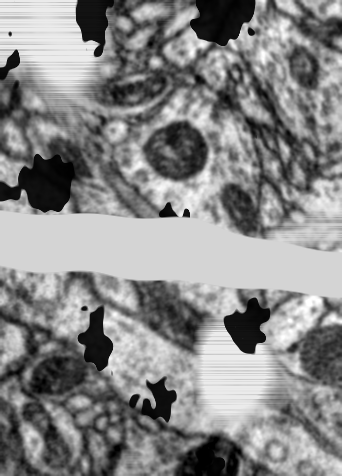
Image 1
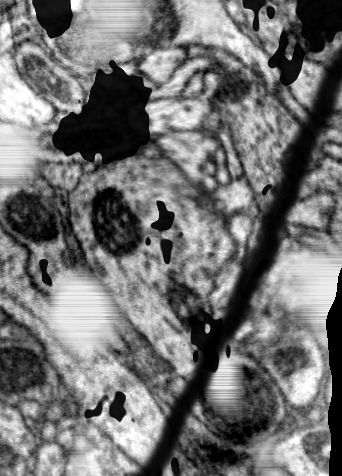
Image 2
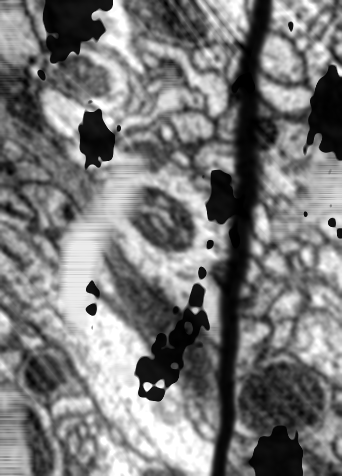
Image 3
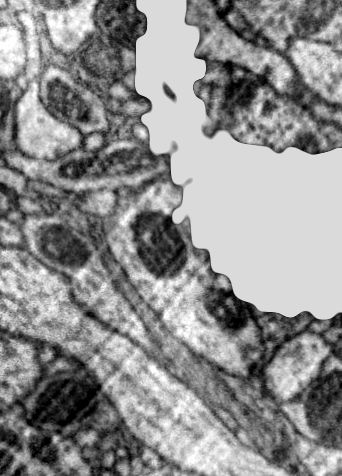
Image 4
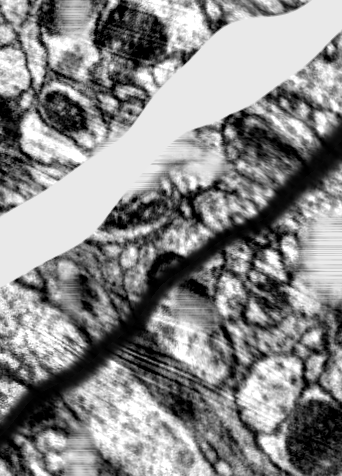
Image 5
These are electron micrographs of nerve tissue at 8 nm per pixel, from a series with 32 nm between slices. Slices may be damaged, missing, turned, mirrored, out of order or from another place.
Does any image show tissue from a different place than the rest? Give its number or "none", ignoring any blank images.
none

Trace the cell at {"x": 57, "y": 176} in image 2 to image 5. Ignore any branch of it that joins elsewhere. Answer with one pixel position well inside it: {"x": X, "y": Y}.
{"x": 130, "y": 257}

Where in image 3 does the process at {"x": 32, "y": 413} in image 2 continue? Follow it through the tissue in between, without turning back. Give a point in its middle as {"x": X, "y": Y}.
{"x": 68, "y": 406}

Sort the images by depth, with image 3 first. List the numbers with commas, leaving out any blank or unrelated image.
3, 5, 1, 4, 2

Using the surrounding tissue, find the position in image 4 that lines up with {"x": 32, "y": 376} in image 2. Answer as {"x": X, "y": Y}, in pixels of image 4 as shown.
{"x": 88, "y": 408}

